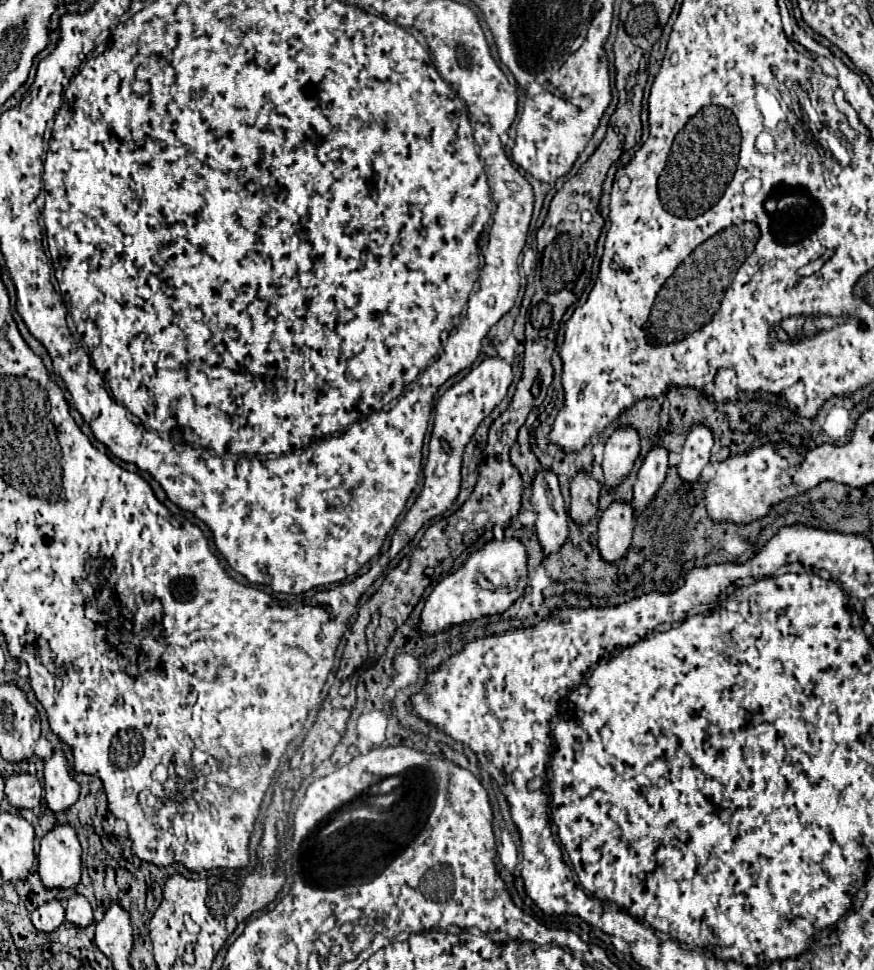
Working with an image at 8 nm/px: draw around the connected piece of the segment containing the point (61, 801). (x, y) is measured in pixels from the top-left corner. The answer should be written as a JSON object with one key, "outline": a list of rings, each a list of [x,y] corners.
{"outline":[[[56,749],[52,757],[44,763],[44,783],[46,803],[52,811],[62,811],[76,803],[80,795],[80,785],[70,775],[70,765],[62,749]]]}

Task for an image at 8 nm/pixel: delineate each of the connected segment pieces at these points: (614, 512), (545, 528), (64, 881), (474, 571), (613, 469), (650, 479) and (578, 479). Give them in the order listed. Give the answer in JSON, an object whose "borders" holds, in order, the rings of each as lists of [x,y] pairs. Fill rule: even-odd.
{"borders":[[[[612,501],[598,523],[598,549],[602,559],[620,559],[632,543],[634,509],[628,501]]],[[[552,469],[536,473],[530,491],[536,511],[536,535],[544,553],[558,551],[568,537],[568,513],[560,493],[558,477]]],[[[56,823],[42,839],[40,839],[40,877],[42,883],[52,889],[52,887],[74,887],[80,883],[80,843],[76,837],[76,831],[70,823]]],[[[492,537],[482,549],[474,551],[458,571],[446,575],[426,599],[420,617],[420,631],[434,633],[448,629],[456,623],[476,619],[482,615],[494,615],[506,611],[524,591],[528,583],[526,547],[516,537]]],[[[620,425],[606,441],[604,449],[604,483],[614,487],[618,485],[628,471],[632,469],[636,457],[640,453],[640,435],[632,425]]],[[[652,445],[644,463],[638,471],[638,481],[634,483],[634,507],[636,513],[646,507],[646,503],[654,497],[658,487],[662,485],[668,471],[668,449],[662,445]]],[[[578,471],[570,483],[570,517],[584,525],[598,513],[598,497],[600,497],[600,483],[594,479],[592,473]]]]}

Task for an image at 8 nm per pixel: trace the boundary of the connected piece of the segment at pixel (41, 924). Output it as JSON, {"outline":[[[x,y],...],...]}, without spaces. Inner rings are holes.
{"outline":[[[50,899],[32,911],[32,923],[38,931],[54,931],[64,921],[64,907],[58,899]]]}

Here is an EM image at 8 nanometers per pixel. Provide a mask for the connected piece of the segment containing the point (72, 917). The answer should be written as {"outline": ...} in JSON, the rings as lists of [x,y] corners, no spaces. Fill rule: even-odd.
{"outline":[[[74,893],[68,901],[66,901],[66,921],[86,927],[92,923],[92,907],[88,903],[88,899],[80,893]]]}

